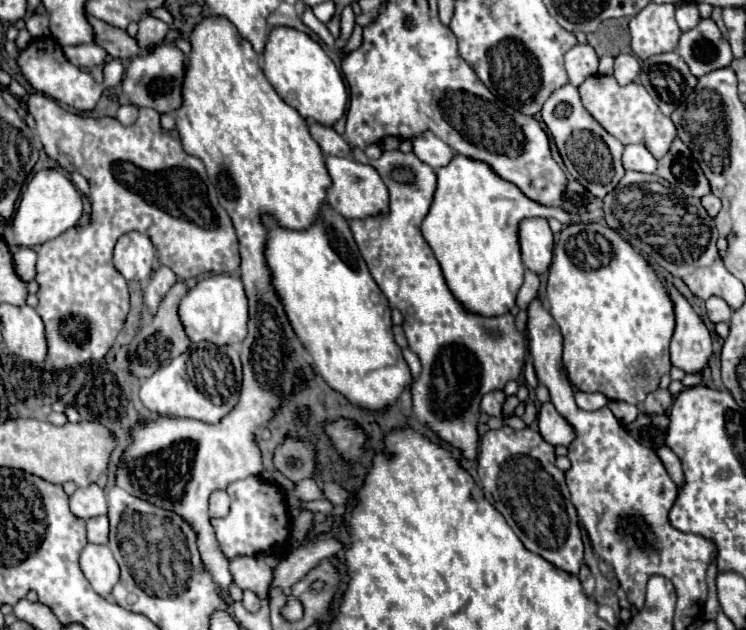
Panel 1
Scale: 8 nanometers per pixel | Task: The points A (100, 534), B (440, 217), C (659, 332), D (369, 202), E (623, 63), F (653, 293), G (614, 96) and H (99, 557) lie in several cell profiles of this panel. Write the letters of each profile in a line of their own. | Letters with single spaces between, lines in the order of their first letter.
A
B
C F
D
E
G
H

